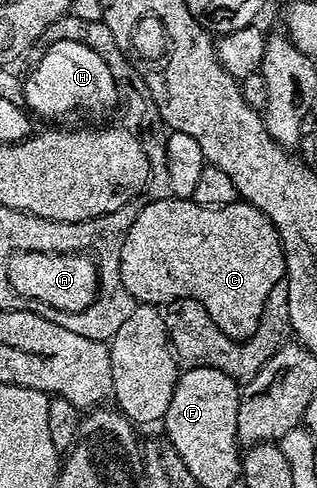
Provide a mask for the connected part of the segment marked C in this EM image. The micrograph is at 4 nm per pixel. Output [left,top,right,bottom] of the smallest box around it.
[122,197,285,340]

